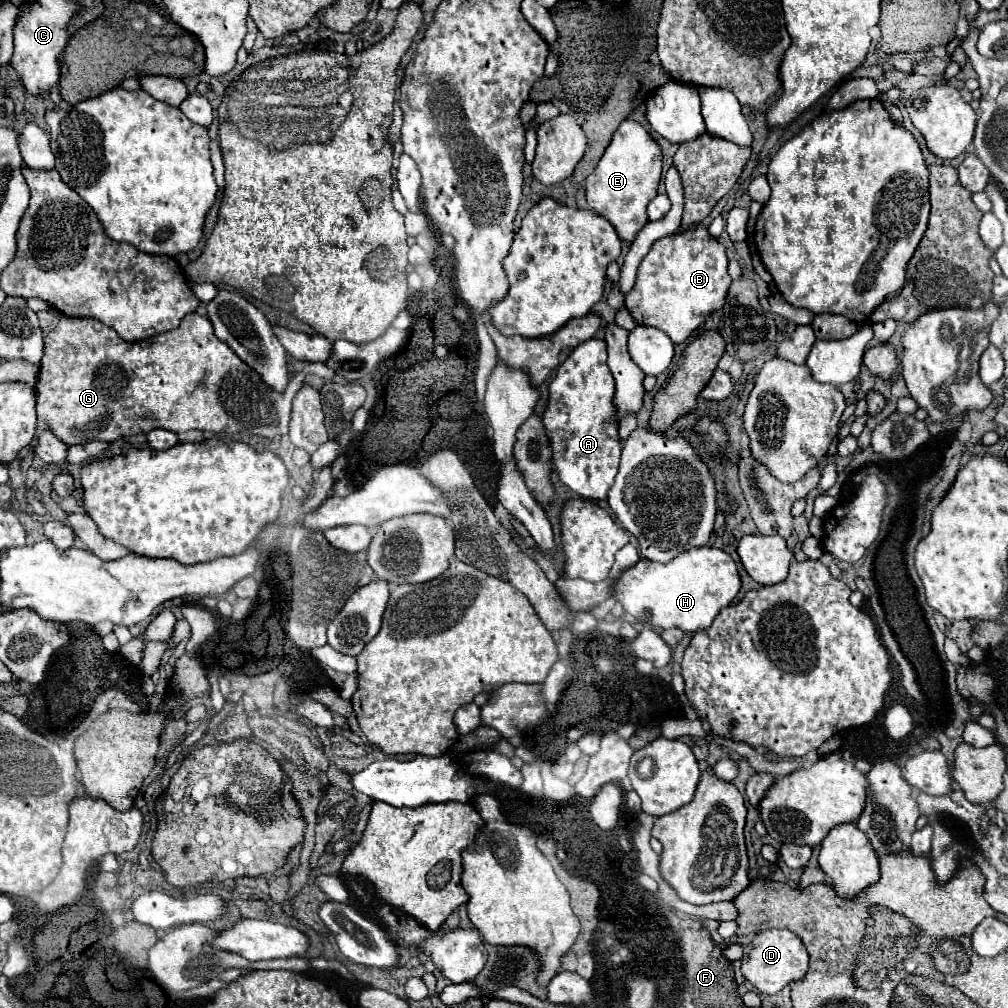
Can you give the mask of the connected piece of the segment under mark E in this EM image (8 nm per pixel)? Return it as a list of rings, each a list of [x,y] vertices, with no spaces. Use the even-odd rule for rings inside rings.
[[[624,120],[614,132],[608,148],[604,150],[598,166],[586,178],[588,206],[600,216],[608,218],[618,236],[632,242],[642,226],[648,222],[646,206],[658,194],[658,182],[662,174],[662,150],[654,138],[632,120]]]

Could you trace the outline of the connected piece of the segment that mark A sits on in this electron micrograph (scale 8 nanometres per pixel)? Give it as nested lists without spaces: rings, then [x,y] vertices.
[[[590,338],[580,342],[550,384],[544,428],[554,450],[554,468],[560,480],[590,500],[606,500],[620,462],[620,438],[612,428],[612,374],[606,364],[606,342]]]

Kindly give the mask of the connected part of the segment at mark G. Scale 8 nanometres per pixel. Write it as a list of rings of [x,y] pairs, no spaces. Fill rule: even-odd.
[[[188,314],[182,318],[180,326],[176,330],[170,330],[170,332],[162,332],[162,334],[156,334],[154,338],[150,340],[144,340],[144,342],[134,342],[134,344],[128,344],[124,342],[120,336],[116,336],[116,332],[108,326],[104,326],[102,322],[94,320],[94,318],[70,318],[70,316],[60,316],[60,322],[58,326],[44,336],[44,356],[42,356],[42,362],[40,362],[40,376],[42,380],[38,380],[36,384],[36,398],[38,398],[38,404],[36,404],[36,410],[38,410],[38,434],[42,428],[50,428],[56,436],[60,436],[60,440],[64,440],[64,444],[86,444],[88,440],[104,440],[104,442],[110,442],[110,440],[116,440],[124,434],[146,434],[148,430],[152,428],[166,428],[166,430],[172,430],[172,432],[186,432],[186,430],[204,430],[204,432],[226,432],[226,434],[238,434],[242,430],[248,430],[256,436],[264,436],[268,440],[276,438],[278,434],[286,434],[288,432],[288,422],[290,422],[290,402],[292,398],[288,398],[290,394],[296,394],[298,392],[298,384],[294,380],[290,380],[290,384],[286,386],[288,390],[286,392],[276,392],[272,390],[266,382],[260,380],[260,376],[248,368],[248,364],[244,364],[224,342],[220,342],[214,332],[212,332],[212,324],[208,318],[200,316],[200,314]],[[118,392],[124,392],[124,396],[130,396],[126,398],[126,402],[120,402],[118,400]]]

